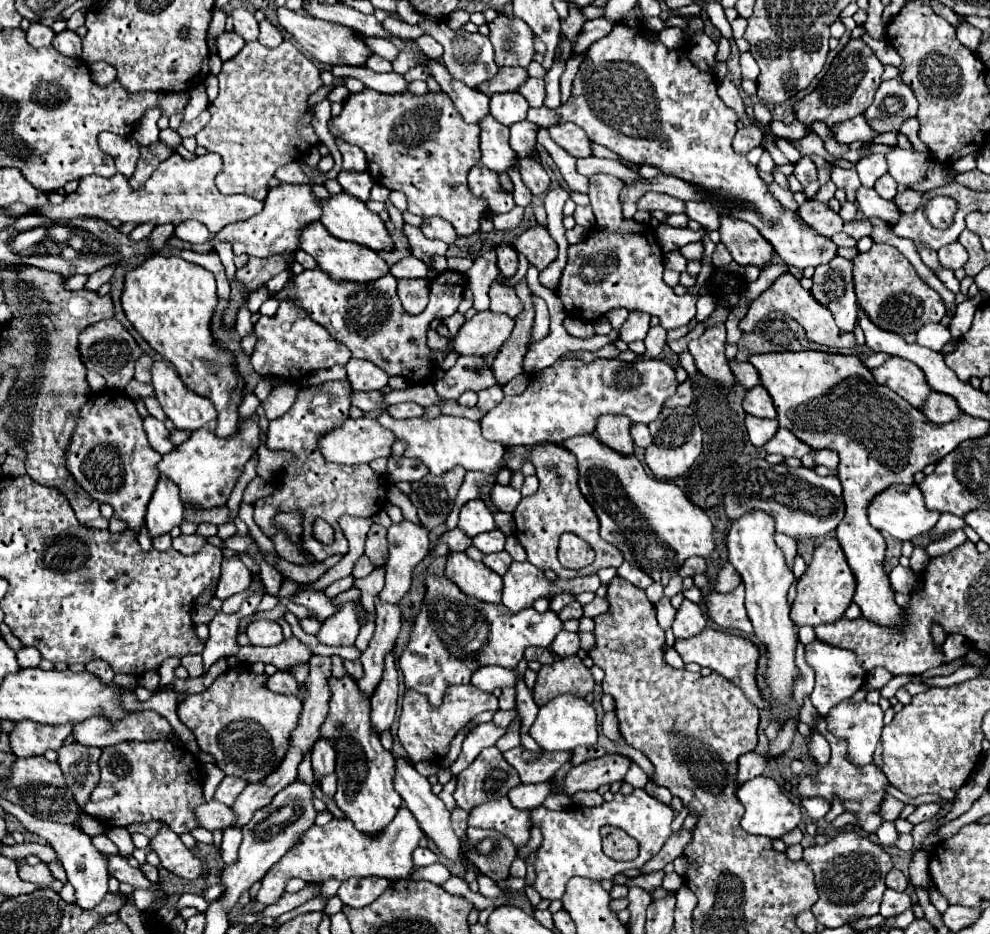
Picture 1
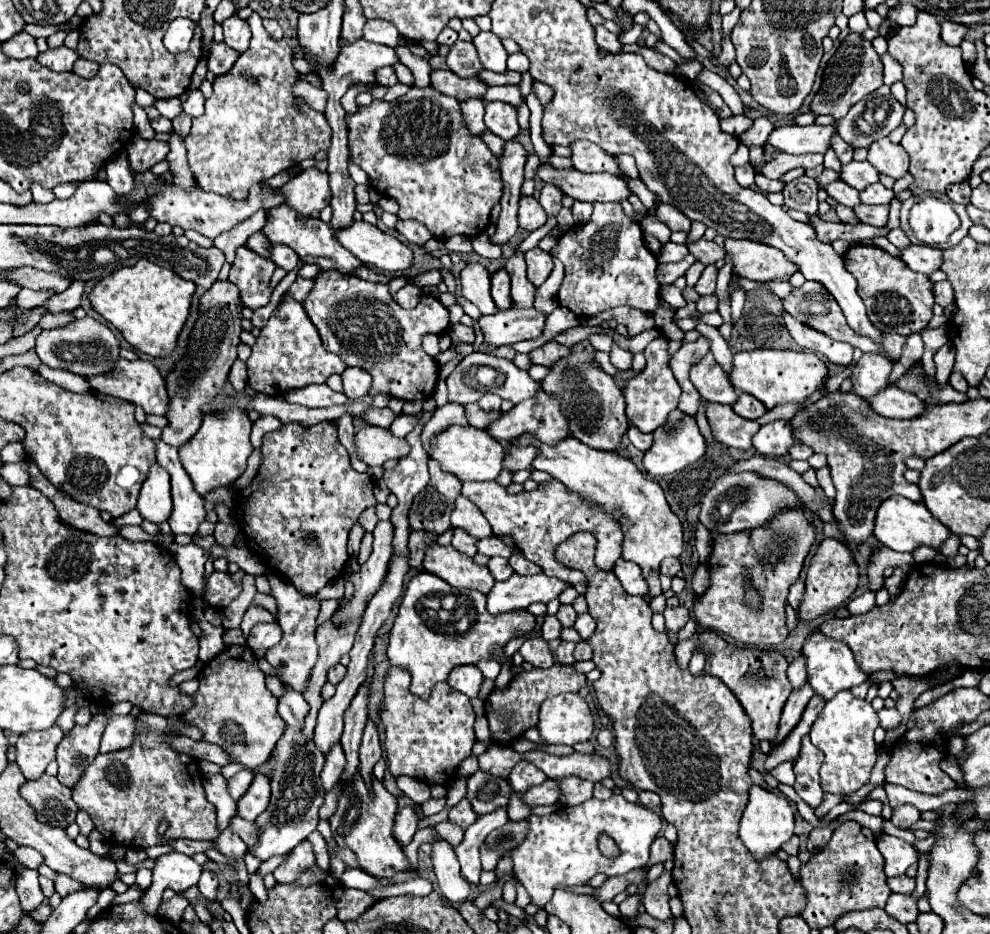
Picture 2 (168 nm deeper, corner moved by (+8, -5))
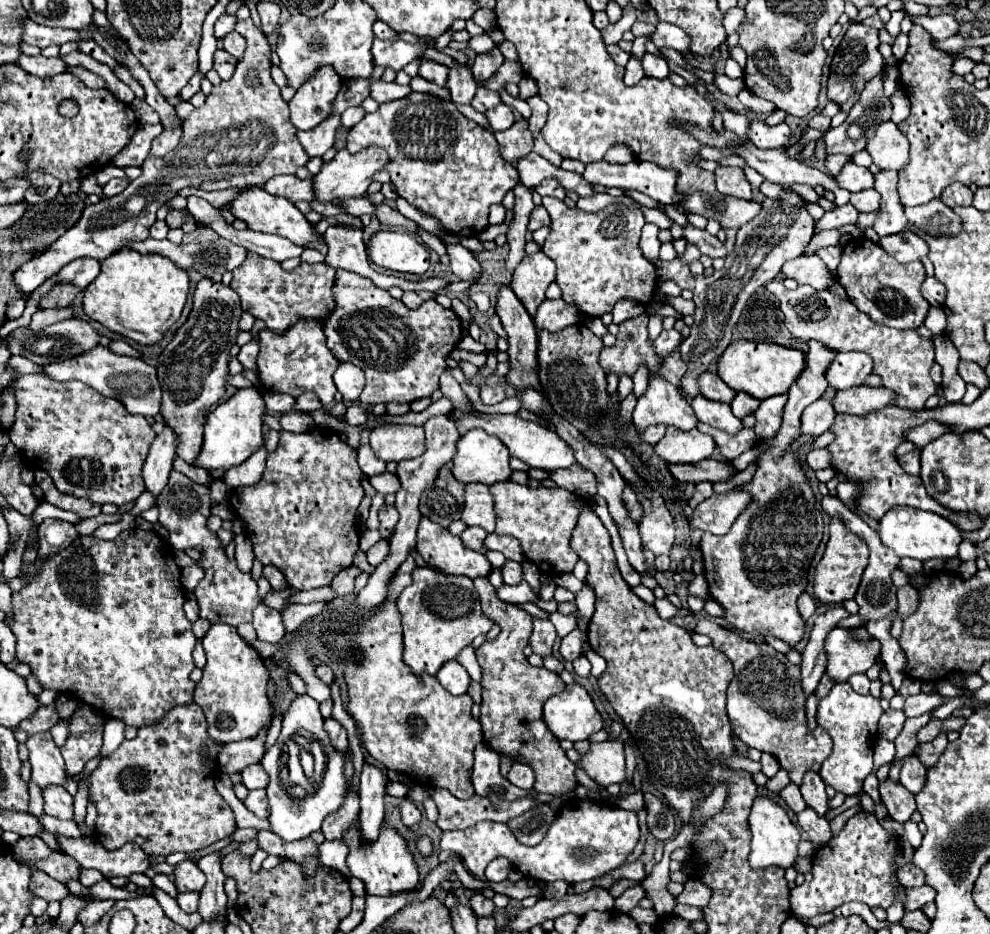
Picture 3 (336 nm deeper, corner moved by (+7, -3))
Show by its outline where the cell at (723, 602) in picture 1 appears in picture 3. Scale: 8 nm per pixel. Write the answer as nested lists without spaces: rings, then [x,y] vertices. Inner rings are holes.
[[[809,340],[805,372],[789,388],[783,424],[773,440],[757,442],[757,448],[761,448],[755,458],[757,470],[753,480],[741,486],[741,490],[753,496],[753,502],[741,512],[725,536],[703,534],[699,542],[709,594],[723,606],[725,620],[737,630],[755,636],[773,634],[789,646],[799,644],[805,632],[797,598],[807,588],[807,572],[823,538],[821,508],[817,508],[809,478],[799,466],[799,450],[791,450],[791,444],[801,436],[803,410],[827,390],[825,368],[833,356],[833,350]]]

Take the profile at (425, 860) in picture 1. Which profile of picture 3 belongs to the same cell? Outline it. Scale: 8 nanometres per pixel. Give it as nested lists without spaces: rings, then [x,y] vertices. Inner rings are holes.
[[[571,798],[561,806],[559,816],[551,824],[543,842],[533,848],[521,844],[507,824],[497,822],[481,822],[465,830],[443,832],[439,848],[459,852],[463,856],[465,868],[469,868],[469,872],[477,878],[483,876],[487,864],[493,858],[503,856],[519,872],[523,872],[525,878],[533,878],[539,882],[565,880],[569,884],[575,884],[583,880],[595,880],[597,876],[603,876],[621,866],[625,858],[633,852],[637,842],[639,842],[639,822],[633,812],[613,808],[607,804],[597,806],[593,802]]]

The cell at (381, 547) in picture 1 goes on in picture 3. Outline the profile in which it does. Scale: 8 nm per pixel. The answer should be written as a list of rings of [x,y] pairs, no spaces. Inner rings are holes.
[[[381,540],[381,542],[377,542],[377,544],[367,552],[367,562],[369,562],[371,566],[377,566],[377,564],[381,564],[381,560],[385,560],[387,554],[389,554],[389,542],[387,542],[387,540]]]

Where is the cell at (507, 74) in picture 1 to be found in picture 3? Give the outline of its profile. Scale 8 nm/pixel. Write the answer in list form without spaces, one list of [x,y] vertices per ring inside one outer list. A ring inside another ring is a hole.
[[[423,58],[419,62],[419,76],[437,84],[437,86],[447,84],[447,68],[435,60],[429,60],[429,58]]]

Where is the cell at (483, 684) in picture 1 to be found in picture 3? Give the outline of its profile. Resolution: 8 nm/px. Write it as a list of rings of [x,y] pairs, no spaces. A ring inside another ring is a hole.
[[[449,660],[449,664],[443,664],[441,672],[437,672],[435,678],[451,694],[465,694],[467,686],[471,682],[467,670],[459,662],[455,662],[455,660]]]

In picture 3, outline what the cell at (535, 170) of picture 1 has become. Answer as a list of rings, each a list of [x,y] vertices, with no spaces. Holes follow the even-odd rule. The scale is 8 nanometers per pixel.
[[[539,206],[539,208],[535,208],[535,210],[531,212],[531,220],[529,220],[529,232],[539,230],[541,226],[549,226],[549,214],[547,214],[547,210],[545,210],[543,206]]]

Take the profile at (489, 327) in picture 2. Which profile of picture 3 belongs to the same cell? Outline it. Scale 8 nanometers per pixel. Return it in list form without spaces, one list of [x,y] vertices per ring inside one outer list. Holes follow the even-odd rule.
[[[545,300],[537,310],[535,326],[549,332],[559,332],[567,326],[581,322],[581,318],[581,312],[577,312],[573,304],[565,304],[565,300]]]

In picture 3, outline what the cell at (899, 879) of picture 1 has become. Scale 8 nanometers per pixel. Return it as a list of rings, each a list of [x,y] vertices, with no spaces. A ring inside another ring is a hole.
[[[905,864],[897,870],[897,878],[905,888],[913,886],[923,886],[925,884],[925,874],[915,866],[915,864]]]

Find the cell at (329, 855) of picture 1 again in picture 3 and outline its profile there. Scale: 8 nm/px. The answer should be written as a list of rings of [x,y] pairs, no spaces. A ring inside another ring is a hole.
[[[401,800],[399,804],[399,812],[401,812],[401,820],[405,826],[415,826],[421,820],[421,812],[417,810],[417,806],[411,800]]]

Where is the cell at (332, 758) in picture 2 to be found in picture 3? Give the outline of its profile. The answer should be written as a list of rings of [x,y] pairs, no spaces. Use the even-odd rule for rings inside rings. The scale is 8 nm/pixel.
[[[327,718],[325,720],[325,732],[329,734],[329,738],[331,738],[331,744],[339,750],[343,750],[343,748],[347,748],[347,732],[345,732],[345,728],[335,720],[335,718]]]

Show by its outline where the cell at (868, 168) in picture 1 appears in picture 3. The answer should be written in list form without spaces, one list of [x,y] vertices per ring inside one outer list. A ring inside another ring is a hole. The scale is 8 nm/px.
[[[853,162],[845,164],[843,170],[835,176],[835,180],[837,180],[837,184],[841,184],[841,188],[845,188],[849,192],[873,188],[873,174],[869,172],[869,168],[861,168]]]

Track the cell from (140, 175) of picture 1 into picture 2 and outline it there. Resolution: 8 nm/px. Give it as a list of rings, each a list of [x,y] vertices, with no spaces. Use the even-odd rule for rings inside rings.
[[[138,134],[128,142],[126,152],[130,160],[130,168],[134,172],[150,170],[154,164],[162,162],[168,156],[168,144],[158,140],[142,140]]]

